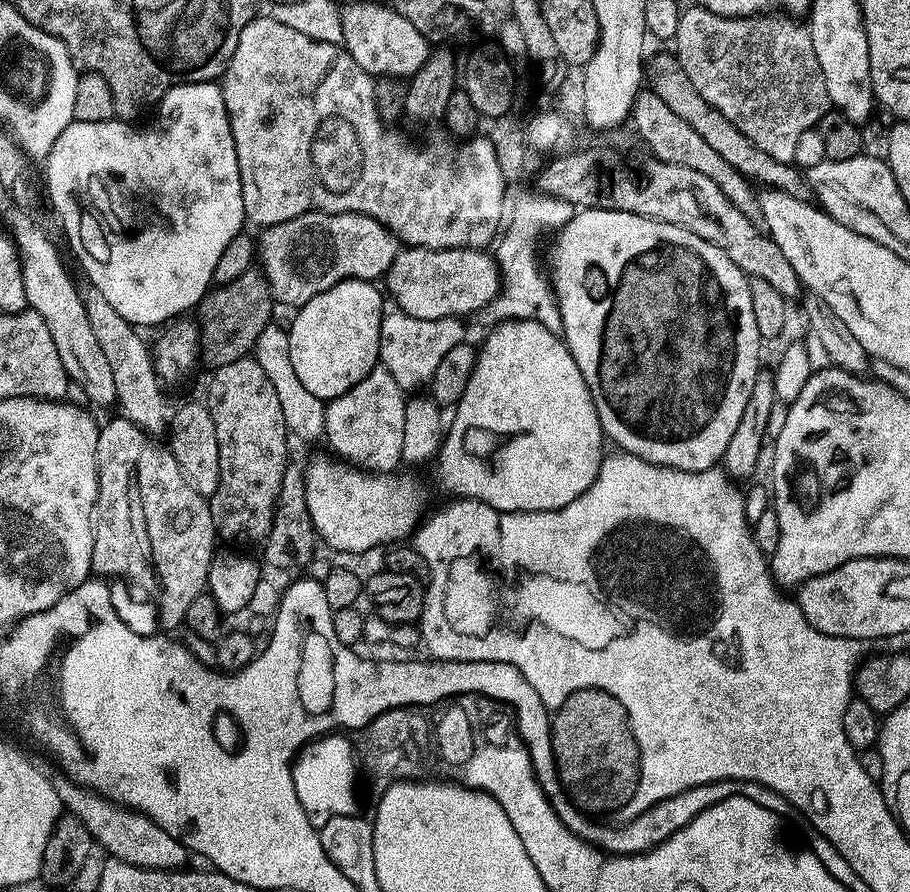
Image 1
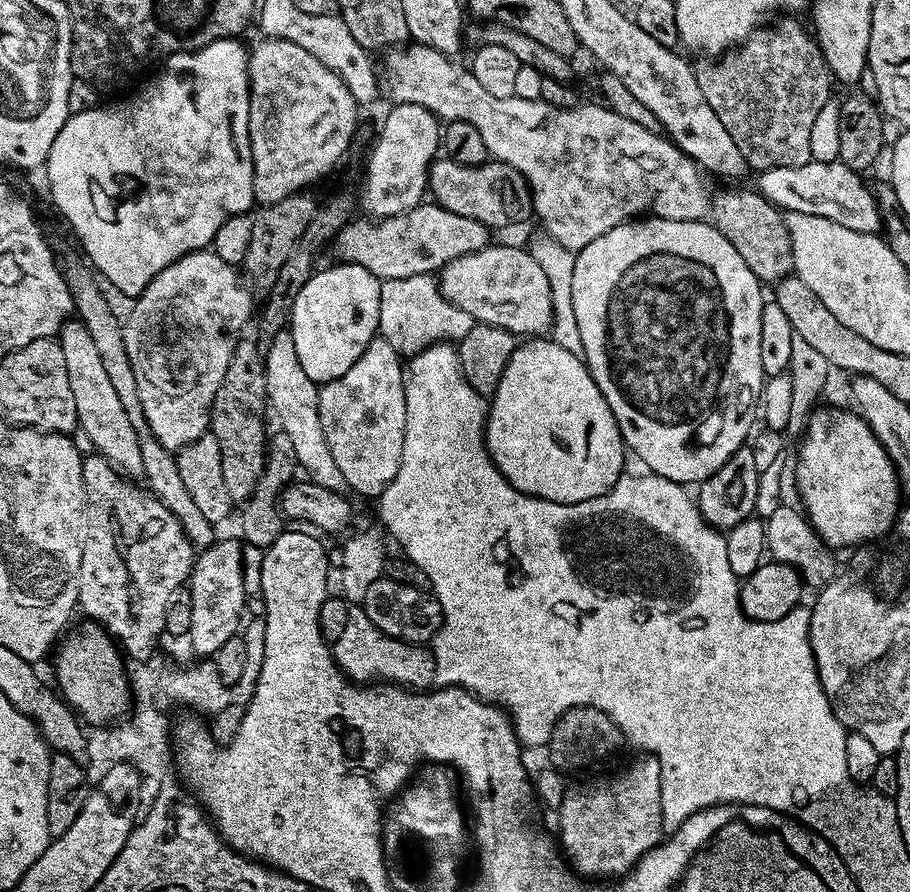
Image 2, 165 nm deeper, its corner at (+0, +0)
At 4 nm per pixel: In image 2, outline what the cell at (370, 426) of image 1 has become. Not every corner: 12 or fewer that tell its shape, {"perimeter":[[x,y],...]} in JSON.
{"perimeter":[[377,336],[319,387],[347,487],[379,497],[405,438],[400,355]]}

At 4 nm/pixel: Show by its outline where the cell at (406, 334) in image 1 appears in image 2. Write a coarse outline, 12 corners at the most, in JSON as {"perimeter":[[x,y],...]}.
{"perimeter":[[431,275],[380,283],[378,334],[400,356],[475,323]]}

